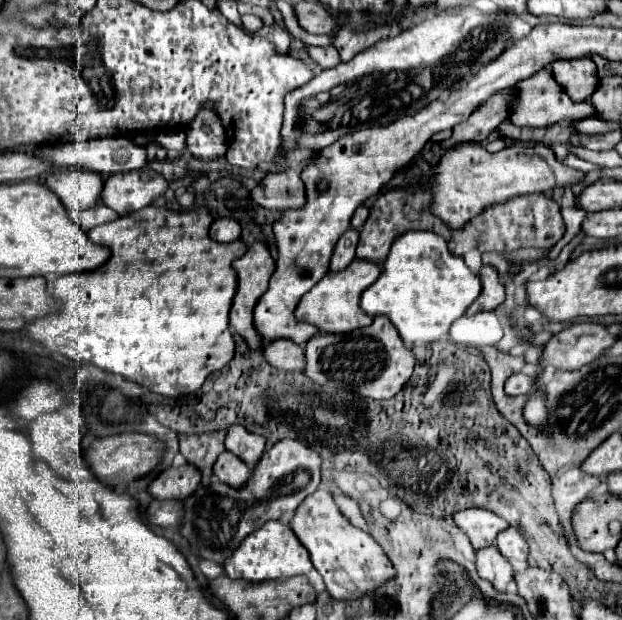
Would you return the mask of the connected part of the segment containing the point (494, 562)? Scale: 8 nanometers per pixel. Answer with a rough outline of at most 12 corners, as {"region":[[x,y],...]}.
{"region":[[498,547],[476,549],[478,575],[498,591],[514,581],[514,569]]}

